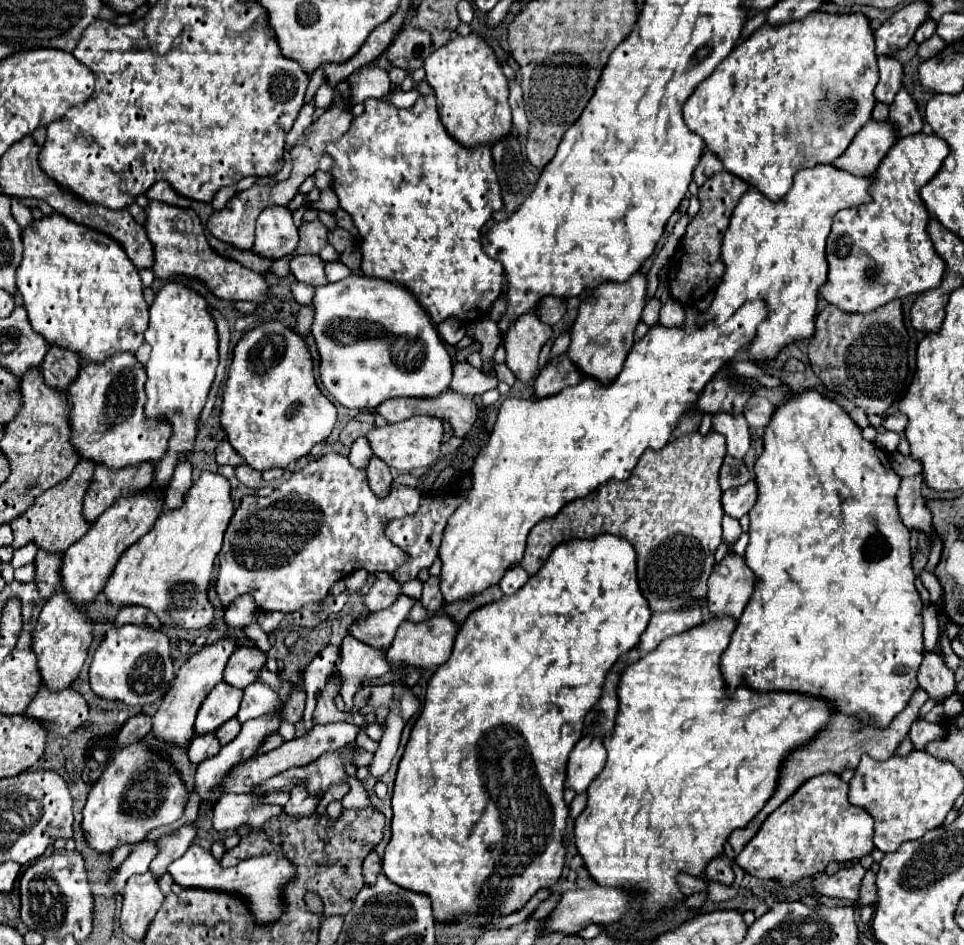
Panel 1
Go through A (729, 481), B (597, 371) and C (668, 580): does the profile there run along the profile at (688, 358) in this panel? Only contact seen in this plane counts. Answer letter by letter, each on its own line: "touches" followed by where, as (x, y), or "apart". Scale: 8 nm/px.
A: apart
B: touches (616, 376)
C: touches (587, 495)

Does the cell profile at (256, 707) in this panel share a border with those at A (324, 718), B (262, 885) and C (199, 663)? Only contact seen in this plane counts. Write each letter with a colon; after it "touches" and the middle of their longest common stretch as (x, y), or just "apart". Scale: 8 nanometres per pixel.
A: apart
B: apart
C: apart

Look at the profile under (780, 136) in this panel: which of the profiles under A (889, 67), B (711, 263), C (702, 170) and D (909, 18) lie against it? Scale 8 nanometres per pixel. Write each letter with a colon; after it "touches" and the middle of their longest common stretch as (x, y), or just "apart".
A: touches (878, 79)
B: touches (737, 177)
C: touches (716, 156)
D: touches (874, 43)

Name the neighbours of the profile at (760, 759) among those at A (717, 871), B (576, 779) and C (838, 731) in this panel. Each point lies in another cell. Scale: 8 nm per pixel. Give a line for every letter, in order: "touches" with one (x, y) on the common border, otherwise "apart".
A: touches (709, 862)
B: touches (603, 765)
C: touches (778, 776)

